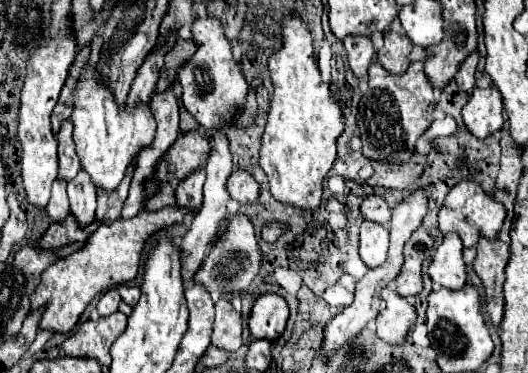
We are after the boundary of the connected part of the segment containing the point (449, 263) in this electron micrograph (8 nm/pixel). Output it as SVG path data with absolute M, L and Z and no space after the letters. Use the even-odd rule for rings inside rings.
M456 233L444 235L442 245L428 267L428 275L436 285L446 289L460 289L466 285L466 265L462 261L462 241Z

